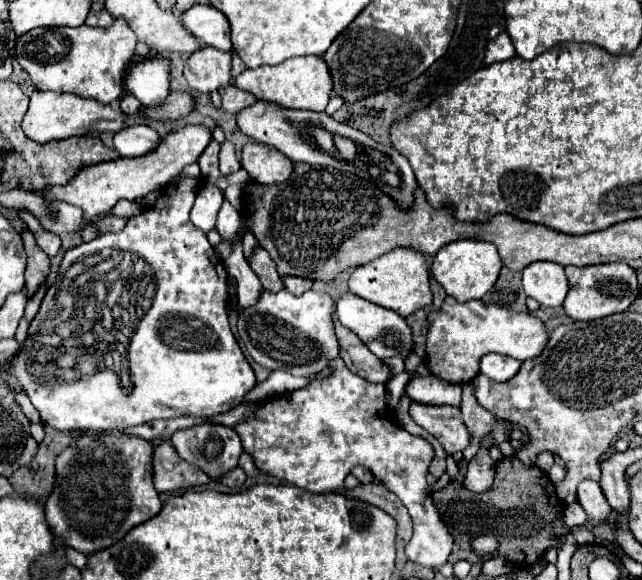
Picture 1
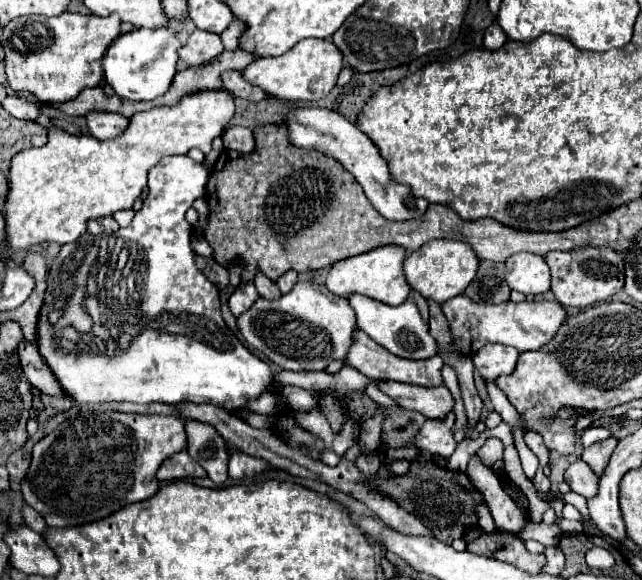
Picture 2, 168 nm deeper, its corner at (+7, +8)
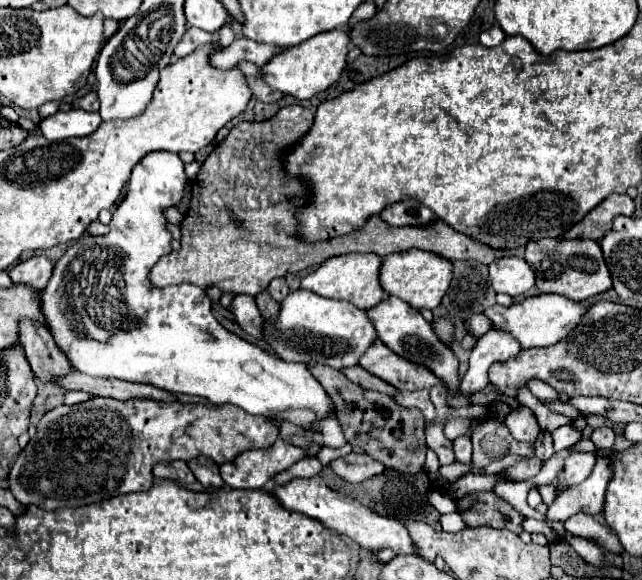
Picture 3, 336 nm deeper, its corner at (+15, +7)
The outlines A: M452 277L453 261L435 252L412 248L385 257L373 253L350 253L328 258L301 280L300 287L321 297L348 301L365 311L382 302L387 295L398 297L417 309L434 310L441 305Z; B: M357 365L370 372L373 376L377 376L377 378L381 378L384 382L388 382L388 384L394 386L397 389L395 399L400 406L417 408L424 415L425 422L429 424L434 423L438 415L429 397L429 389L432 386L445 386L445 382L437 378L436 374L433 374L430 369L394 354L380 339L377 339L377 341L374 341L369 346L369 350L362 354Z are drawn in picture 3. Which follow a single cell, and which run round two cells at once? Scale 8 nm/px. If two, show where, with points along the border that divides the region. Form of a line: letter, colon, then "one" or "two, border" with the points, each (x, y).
A: two, border (383, 257), (380, 262), (379, 281), (380, 287), (387, 294)
B: two, border (428, 389), (422, 388), (413, 391), (397, 390)

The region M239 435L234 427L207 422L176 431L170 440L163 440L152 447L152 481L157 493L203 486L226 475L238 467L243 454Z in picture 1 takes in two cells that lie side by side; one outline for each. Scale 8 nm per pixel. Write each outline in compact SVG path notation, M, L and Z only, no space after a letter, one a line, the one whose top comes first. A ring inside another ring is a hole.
M210 421L176 431L168 441L173 444L173 448L179 454L179 457L191 463L191 465L195 465L195 468L201 469L203 473L209 476L210 480L216 480L226 475L231 469L238 467L239 459L244 452L240 437L234 427L219 425L219 423Z
M163 440L152 447L152 481L160 494L203 486L210 482L210 478L179 457L170 441Z

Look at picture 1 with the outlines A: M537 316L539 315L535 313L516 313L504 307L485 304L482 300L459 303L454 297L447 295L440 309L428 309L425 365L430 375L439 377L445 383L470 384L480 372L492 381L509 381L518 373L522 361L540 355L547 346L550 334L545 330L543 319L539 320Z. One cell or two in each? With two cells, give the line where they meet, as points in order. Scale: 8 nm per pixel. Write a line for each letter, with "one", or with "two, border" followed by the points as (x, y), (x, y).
A: two, border (521, 362), (512, 356), (499, 352), (487, 352), (479, 360), (480, 371)

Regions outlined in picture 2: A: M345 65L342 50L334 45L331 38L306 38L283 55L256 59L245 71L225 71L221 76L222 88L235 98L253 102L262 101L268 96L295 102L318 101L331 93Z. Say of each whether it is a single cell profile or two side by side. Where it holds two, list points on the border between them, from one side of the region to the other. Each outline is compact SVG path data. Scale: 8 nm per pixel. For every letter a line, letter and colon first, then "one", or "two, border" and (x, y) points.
A: two, border (241, 71), (242, 76), (246, 80), (259, 86), (269, 95)

